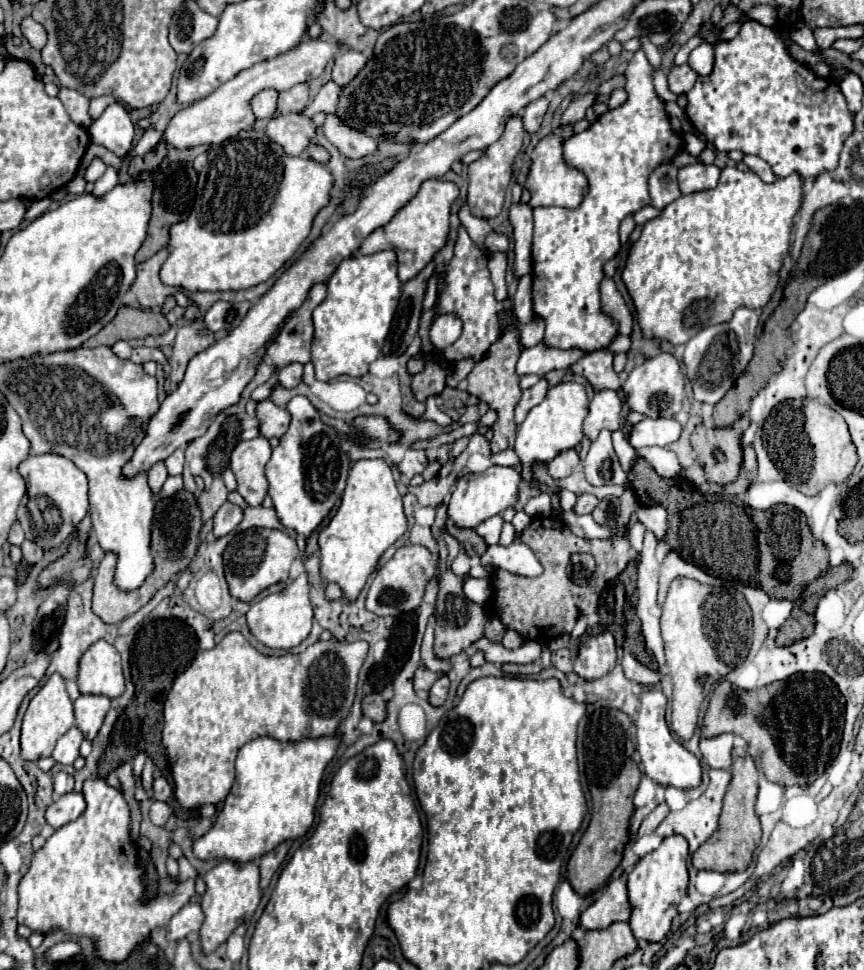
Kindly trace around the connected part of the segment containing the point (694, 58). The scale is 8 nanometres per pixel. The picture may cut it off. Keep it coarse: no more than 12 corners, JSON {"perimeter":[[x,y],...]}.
{"perimeter":[[696,46],[688,66],[706,76],[714,66],[714,46]]}

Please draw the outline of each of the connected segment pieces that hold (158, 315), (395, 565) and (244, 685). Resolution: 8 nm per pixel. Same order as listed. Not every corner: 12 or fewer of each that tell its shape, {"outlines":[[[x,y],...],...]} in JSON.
{"outlines":[[[122,306],[84,346],[168,332],[160,310]],[[424,546],[398,548],[374,576],[366,608],[398,616],[438,572]],[[230,632],[174,680],[184,808],[224,802],[256,738],[332,736],[366,642],[266,656]]]}

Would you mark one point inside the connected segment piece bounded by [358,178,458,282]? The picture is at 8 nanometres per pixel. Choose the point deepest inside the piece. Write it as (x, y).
(419, 230)

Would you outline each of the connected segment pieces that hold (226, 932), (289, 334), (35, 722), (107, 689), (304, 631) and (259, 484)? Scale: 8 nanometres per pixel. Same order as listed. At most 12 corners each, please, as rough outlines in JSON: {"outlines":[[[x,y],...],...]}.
{"outlines":[[[222,860],[204,876],[204,954],[224,944],[262,898],[254,862]],[[316,282],[290,314],[266,356],[280,370],[306,364],[312,344],[312,310],[324,300]],[[52,674],[22,720],[22,758],[50,756],[74,726],[64,678]],[[98,640],[78,662],[82,694],[124,692],[120,652]],[[308,574],[252,604],[250,632],[276,650],[312,628]],[[258,436],[238,442],[230,470],[238,492],[260,506],[268,492],[264,466],[270,442]]]}

